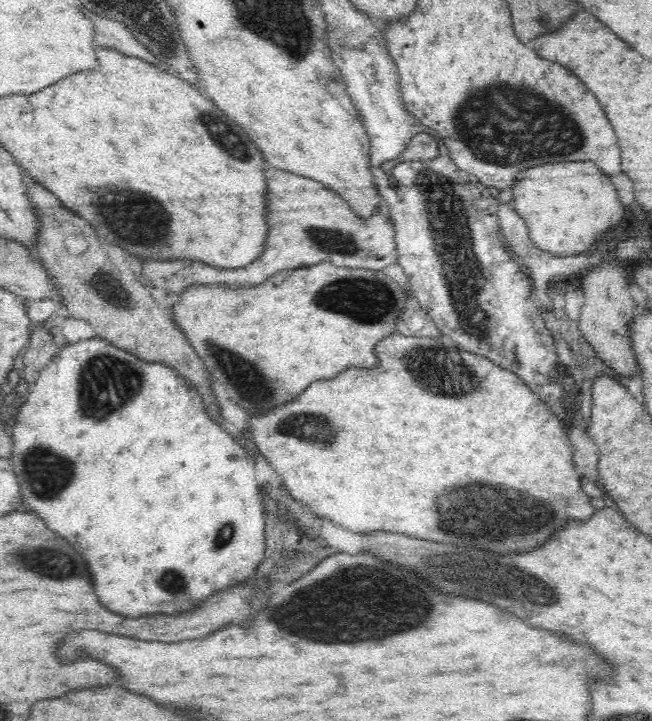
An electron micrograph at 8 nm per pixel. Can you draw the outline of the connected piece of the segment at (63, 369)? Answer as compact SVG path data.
M92 337L61 347L40 371L39 377L30 386L29 391L30 394L20 407L11 433L14 448L10 459L19 480L22 498L30 506L30 510L34 510L46 522L50 530L66 538L84 556L92 574L94 590L100 596L100 602L108 610L116 614L124 614L126 618L136 618L154 612L174 614L180 610L190 610L198 600L208 598L208 594L214 590L222 590L256 575L267 546L265 506L260 501L262 487L255 477L254 457L246 451L246 447L234 440L218 421L214 421L206 413L206 407L196 387L188 379L178 375L174 367L161 362L148 362L112 345L104 338Z

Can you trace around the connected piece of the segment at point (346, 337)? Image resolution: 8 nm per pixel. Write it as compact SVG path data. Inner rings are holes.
M319 262L318 264L296 269L280 270L278 274L274 274L260 286L246 287L246 286L224 286L214 284L198 284L198 286L190 286L186 288L186 292L180 296L180 302L174 304L171 309L171 314L177 327L185 334L186 339L190 341L190 345L194 346L194 350L204 358L206 366L210 368L212 376L226 386L228 396L234 402L250 414L262 414L268 410L274 410L278 406L284 406L288 402L292 402L294 398L298 398L312 382L318 380L330 380L332 376L338 376L340 372L348 370L348 368L374 368L378 366L378 357L374 353L376 344L397 332L396 326L402 310L406 308L406 289L401 284L388 277L381 270L366 270L364 268L352 268L344 266L334 266L330 262Z

